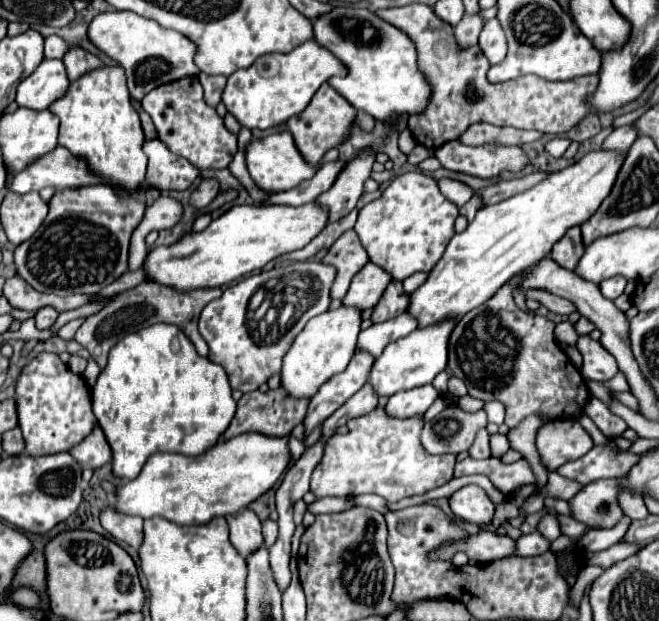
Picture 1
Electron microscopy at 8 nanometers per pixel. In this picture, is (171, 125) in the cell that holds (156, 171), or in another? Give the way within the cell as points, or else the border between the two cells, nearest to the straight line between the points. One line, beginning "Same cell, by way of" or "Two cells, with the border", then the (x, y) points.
Two cells, with the border (158, 138), (173, 154), (186, 158), (200, 171)

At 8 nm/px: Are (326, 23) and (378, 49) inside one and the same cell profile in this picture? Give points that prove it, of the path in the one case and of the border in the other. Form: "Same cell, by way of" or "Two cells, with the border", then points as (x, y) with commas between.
Same cell, by way of (359, 46)

